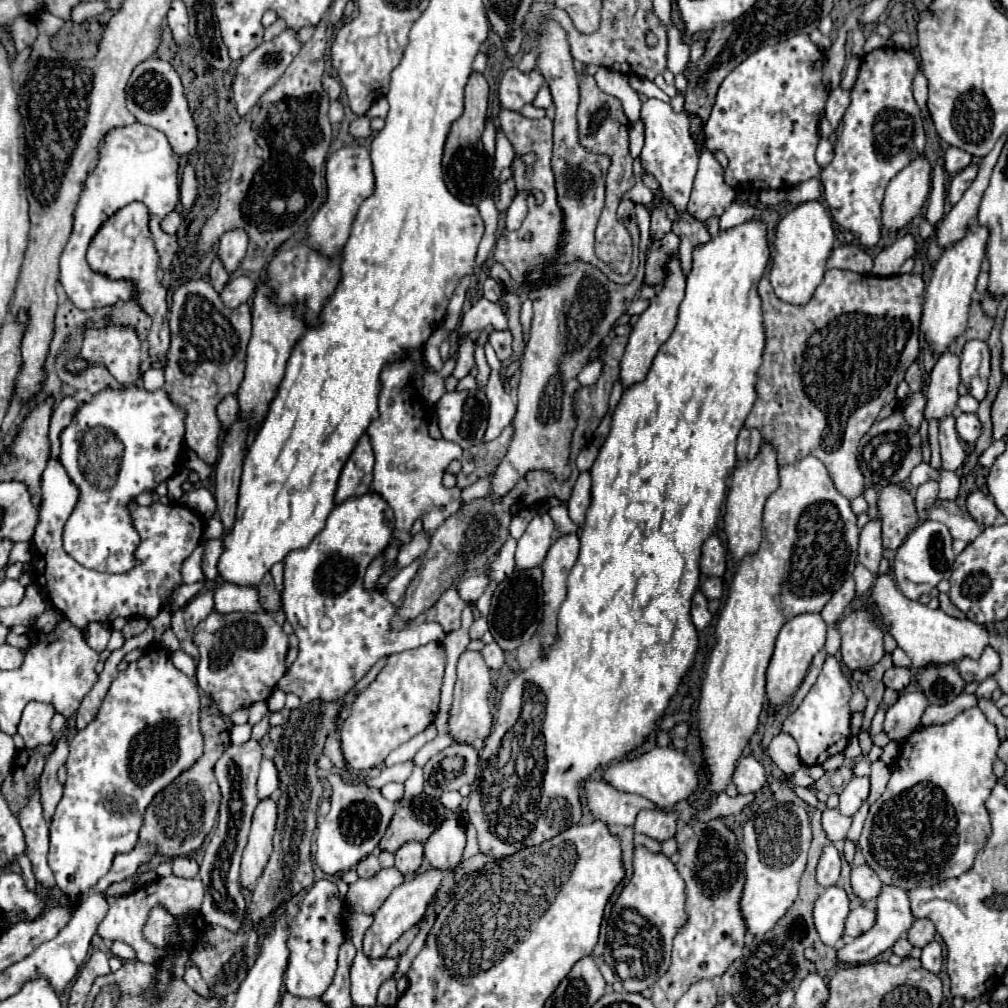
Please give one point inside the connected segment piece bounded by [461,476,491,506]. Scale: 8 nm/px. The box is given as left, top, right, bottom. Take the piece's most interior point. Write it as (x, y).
(479, 489)

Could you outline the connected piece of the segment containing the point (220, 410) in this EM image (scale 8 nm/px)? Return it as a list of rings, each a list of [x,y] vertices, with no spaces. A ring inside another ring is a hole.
[[[229,394],[229,396],[217,406],[217,418],[219,418],[219,422],[221,422],[223,434],[225,434],[225,430],[229,430],[229,426],[237,420],[237,416],[239,416],[237,396],[235,396],[235,394]]]

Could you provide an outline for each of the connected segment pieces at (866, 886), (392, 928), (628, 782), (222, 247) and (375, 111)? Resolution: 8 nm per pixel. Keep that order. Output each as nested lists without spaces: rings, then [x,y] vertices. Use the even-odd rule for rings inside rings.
[[[857,866],[851,870],[851,886],[863,902],[871,902],[881,892],[883,882],[877,878],[877,874],[873,874],[873,870],[869,870],[869,866]]]
[[[427,868],[425,872],[417,872],[413,876],[407,876],[405,882],[401,886],[397,886],[391,892],[391,896],[381,904],[381,910],[377,910],[377,914],[373,914],[373,924],[369,926],[369,930],[365,932],[365,938],[363,938],[363,954],[369,958],[385,956],[389,946],[425,914],[427,904],[433,898],[435,890],[439,888],[441,880],[443,880],[443,872],[433,870],[433,868]]]
[[[672,744],[667,747],[655,747],[651,752],[635,758],[635,760],[621,760],[611,764],[605,774],[605,782],[615,786],[617,790],[639,794],[661,808],[669,808],[679,800],[687,800],[695,794],[699,786],[699,776],[693,760],[684,751],[677,750]]]
[[[231,230],[221,236],[217,246],[217,258],[221,258],[227,274],[233,274],[241,264],[247,248],[247,234],[243,230]]]
[[[379,98],[379,100],[367,110],[367,116],[369,116],[369,118],[375,118],[375,116],[385,118],[387,112],[389,112],[389,104],[387,104],[387,100],[385,100],[385,98]]]

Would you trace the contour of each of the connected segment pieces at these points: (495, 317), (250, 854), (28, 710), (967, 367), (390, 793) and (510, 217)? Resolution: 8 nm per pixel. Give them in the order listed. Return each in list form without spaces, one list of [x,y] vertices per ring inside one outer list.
[[[479,298],[461,320],[459,336],[477,334],[485,330],[485,326],[493,326],[495,330],[507,330],[507,316],[503,312],[501,302],[489,302],[487,298]]]
[[[269,798],[261,800],[253,814],[253,826],[243,854],[243,864],[241,864],[243,888],[251,888],[261,876],[263,868],[267,866],[267,860],[273,850],[275,822],[277,822],[277,804]]]
[[[29,702],[23,710],[21,722],[17,732],[23,736],[25,746],[35,748],[39,744],[53,742],[53,732],[51,732],[51,718],[55,716],[53,704],[43,704],[43,702]]]
[[[971,340],[961,352],[961,382],[969,388],[969,394],[979,402],[985,398],[987,392],[990,361],[990,350],[986,341]]]
[[[391,782],[391,784],[385,784],[381,788],[381,794],[387,798],[387,800],[393,800],[393,802],[399,802],[403,798],[403,784],[399,782]]]
[[[521,192],[521,194],[517,194],[513,198],[513,202],[511,202],[509,210],[507,210],[507,216],[505,216],[507,230],[519,230],[521,228],[521,222],[523,222],[523,218],[527,214],[527,204],[525,204],[525,196],[527,194],[529,192]]]

